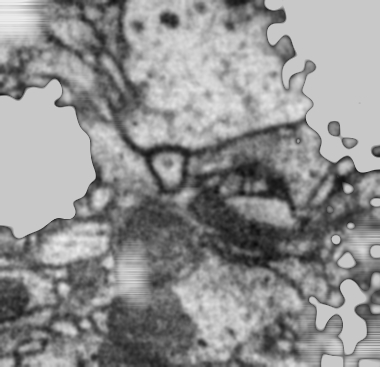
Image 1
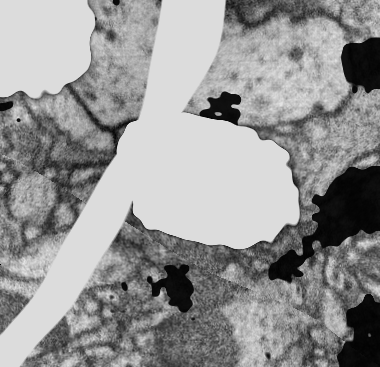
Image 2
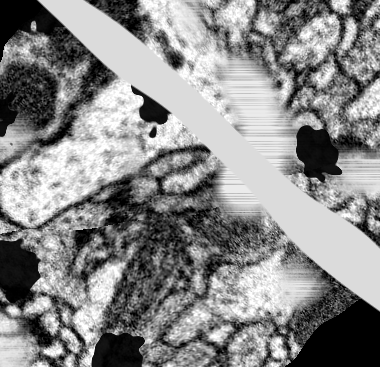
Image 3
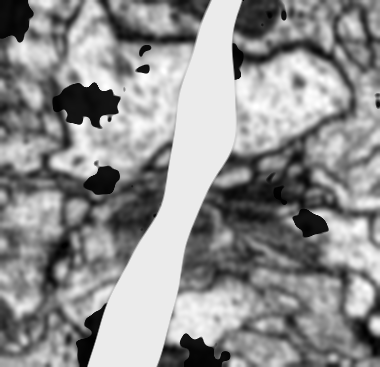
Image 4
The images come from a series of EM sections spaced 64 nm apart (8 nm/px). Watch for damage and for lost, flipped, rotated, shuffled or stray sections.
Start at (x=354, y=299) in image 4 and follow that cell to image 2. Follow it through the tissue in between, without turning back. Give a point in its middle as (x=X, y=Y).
(x=331, y=318)

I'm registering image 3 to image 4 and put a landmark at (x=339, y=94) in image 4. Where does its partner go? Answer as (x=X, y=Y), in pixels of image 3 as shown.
(x=25, y=211)

